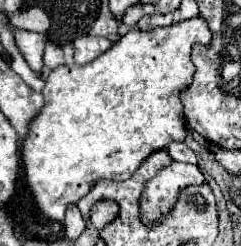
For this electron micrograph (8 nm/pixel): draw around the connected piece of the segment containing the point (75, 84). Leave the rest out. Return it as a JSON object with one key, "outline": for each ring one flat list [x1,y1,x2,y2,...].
{"outline":[[193,17,193,19,187,19,187,21,181,21,181,23,175,23,175,25,169,25,169,27,155,27,153,31,141,31,141,29,135,29,135,31,129,31,127,35,123,35,119,41,113,43,113,47,109,51,105,51,103,55,99,55,95,61,79,67,79,65,63,65,63,67,57,67,51,71,51,75,47,77,47,83,45,83,45,89,43,89,43,95,45,95,45,107,47,105,55,105,59,101,65,101,67,99,67,107,65,109,45,109,31,121,31,127,29,127,29,135,25,137,23,145,21,145,21,157,23,157,23,167,25,167,25,175,27,175,27,183,33,191,33,199,35,203,41,207,41,211,49,217,49,219,55,219,55,221,63,221,65,219,65,209,69,203,77,203,81,197,85,197,91,189,93,189,93,183,99,181,99,179,113,179,113,181,125,181,129,179,137,167,155,151,163,151,169,147,169,143,173,141,185,141,187,137,187,127,185,127,185,115,183,115,183,105,181,105,181,91,183,87,189,87,189,83,193,81,193,73,195,73,195,65,191,61,191,49,193,45,199,43,199,45,209,45,211,43,211,31,205,23,205,19,201,17]]}

